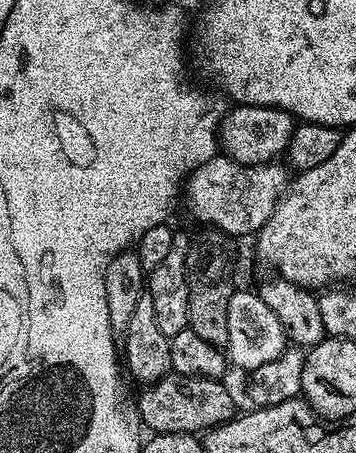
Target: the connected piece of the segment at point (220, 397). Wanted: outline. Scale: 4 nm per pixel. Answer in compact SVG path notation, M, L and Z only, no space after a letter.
M162 375L156 383L144 386L139 399L139 415L148 427L148 432L165 433L206 433L212 427L220 427L235 418L235 399L227 392L226 382L218 379L202 379L192 375Z

